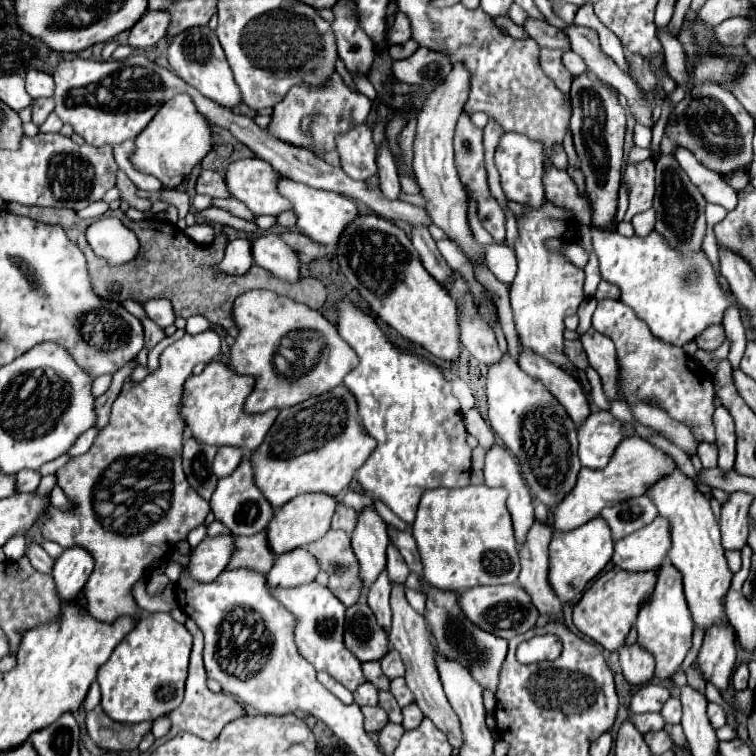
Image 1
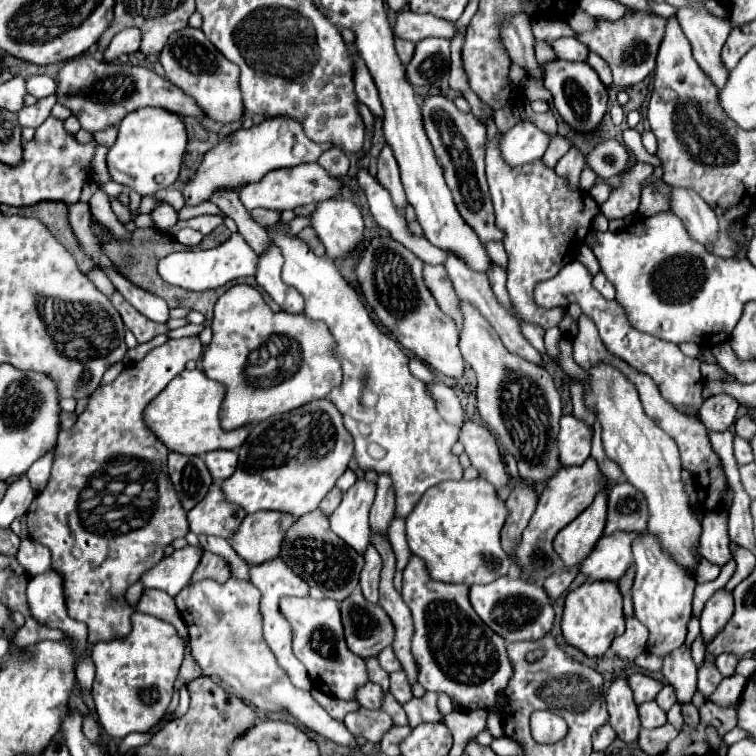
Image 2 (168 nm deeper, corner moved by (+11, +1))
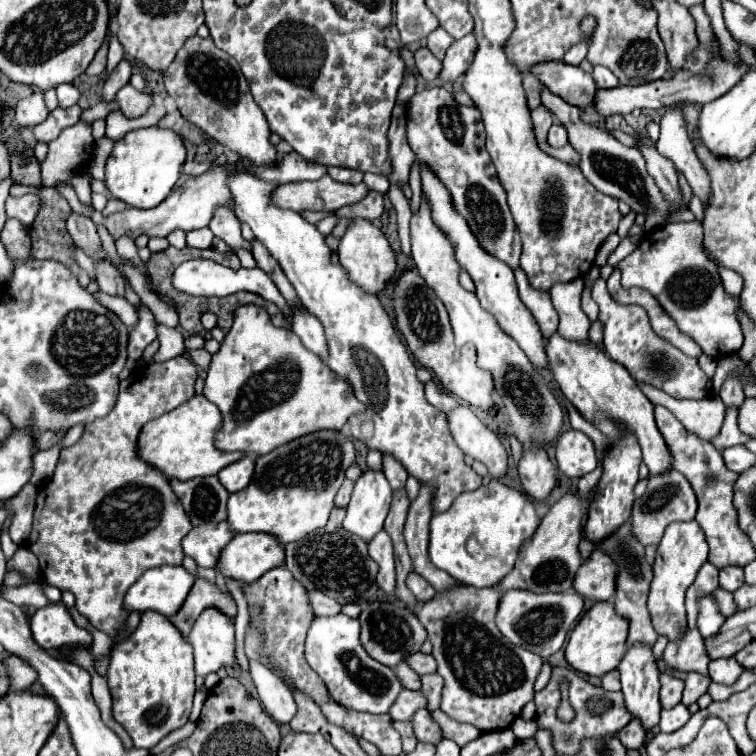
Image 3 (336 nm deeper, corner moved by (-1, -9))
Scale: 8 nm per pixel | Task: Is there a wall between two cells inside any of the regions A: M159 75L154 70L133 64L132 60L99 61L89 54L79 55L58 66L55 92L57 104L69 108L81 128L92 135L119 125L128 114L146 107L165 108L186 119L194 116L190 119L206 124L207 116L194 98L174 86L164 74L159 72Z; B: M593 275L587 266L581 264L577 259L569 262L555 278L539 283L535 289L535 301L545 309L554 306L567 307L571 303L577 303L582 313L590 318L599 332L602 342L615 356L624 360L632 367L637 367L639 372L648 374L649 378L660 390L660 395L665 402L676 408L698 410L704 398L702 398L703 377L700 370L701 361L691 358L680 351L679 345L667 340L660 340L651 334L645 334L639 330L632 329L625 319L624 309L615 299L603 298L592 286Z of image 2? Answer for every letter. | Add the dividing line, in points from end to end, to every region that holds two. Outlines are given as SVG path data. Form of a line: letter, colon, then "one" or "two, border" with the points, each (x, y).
A: one
B: one

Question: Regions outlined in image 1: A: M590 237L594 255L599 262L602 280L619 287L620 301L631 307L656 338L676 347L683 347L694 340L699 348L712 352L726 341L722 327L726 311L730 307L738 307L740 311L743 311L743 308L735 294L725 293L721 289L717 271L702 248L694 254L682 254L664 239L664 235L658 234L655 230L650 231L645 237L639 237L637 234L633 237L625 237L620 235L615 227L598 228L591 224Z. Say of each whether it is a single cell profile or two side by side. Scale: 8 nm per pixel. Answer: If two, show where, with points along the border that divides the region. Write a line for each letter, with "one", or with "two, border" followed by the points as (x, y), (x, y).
A: two, border (721, 326), (708, 326), (694, 340)

